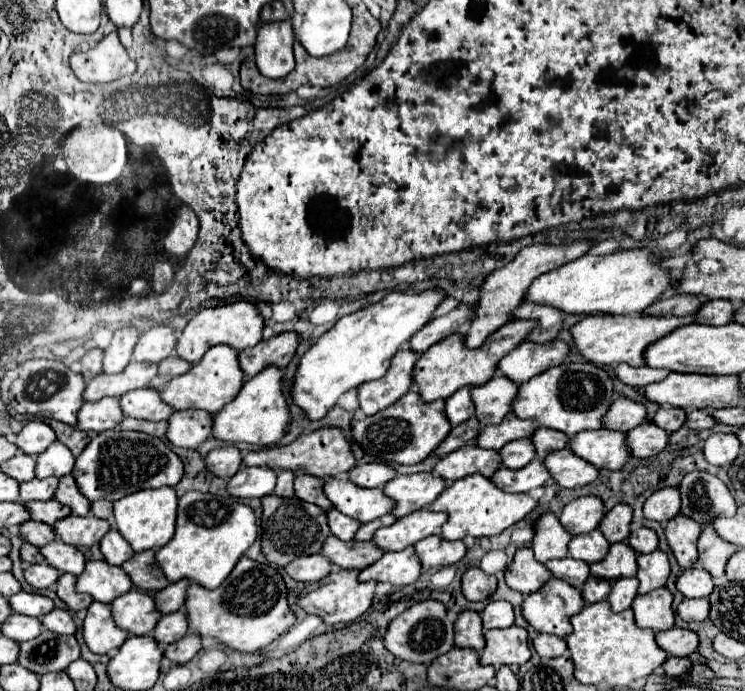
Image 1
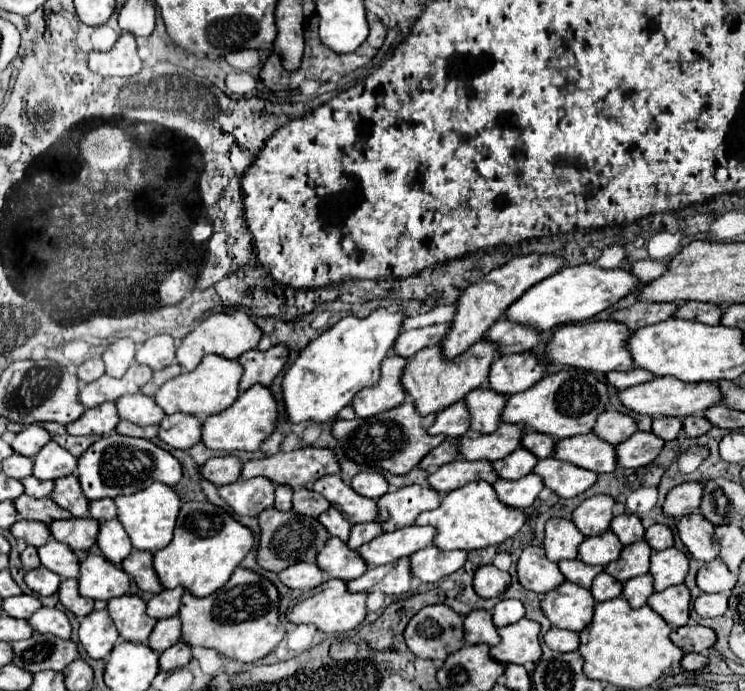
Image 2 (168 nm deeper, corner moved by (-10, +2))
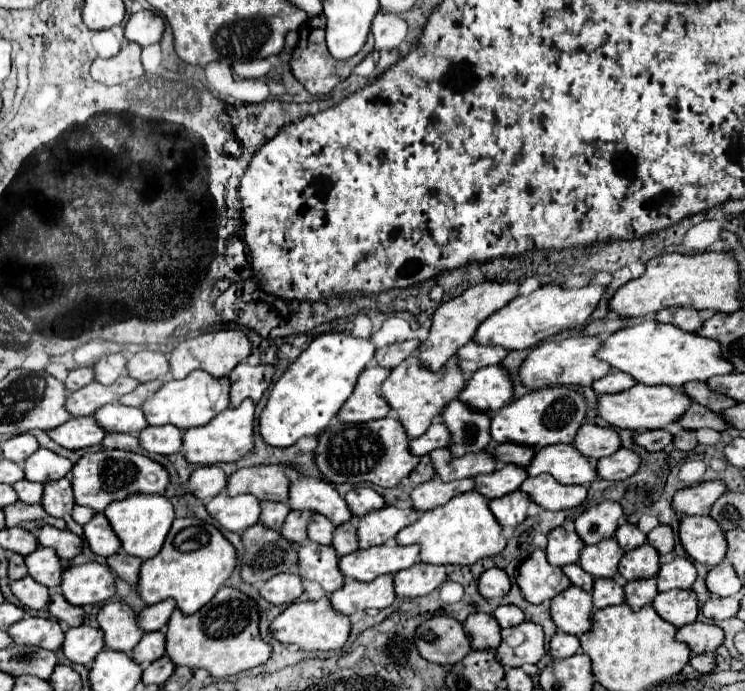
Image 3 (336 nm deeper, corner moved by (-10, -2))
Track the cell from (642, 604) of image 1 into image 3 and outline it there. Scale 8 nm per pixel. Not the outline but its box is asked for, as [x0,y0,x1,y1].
[653,591,699,625]

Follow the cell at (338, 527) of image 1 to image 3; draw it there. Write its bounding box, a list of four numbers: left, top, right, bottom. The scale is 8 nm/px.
[307,515,335,545]

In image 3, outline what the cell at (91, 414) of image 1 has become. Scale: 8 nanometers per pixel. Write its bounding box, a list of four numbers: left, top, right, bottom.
[47,417,105,449]

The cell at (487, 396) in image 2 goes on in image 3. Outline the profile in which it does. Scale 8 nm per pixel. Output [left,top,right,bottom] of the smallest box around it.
[441,399,491,457]

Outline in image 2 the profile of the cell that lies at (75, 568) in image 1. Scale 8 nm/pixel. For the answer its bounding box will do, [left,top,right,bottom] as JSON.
[39,539,79,579]

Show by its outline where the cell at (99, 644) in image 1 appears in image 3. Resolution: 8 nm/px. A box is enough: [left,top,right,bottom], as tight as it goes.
[63,625,103,667]

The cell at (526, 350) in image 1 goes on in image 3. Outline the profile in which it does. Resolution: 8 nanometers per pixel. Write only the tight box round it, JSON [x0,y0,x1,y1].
[459,365,513,413]

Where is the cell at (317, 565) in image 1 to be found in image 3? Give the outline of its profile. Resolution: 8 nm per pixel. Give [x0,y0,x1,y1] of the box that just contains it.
[259,573,303,605]

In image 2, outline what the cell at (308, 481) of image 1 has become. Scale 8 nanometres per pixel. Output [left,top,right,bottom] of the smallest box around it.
[293,487,329,517]

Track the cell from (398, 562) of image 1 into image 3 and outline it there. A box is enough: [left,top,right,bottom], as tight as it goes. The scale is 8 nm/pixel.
[329,577,395,615]

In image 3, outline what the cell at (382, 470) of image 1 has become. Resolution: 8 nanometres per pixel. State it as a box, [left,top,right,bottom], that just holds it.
[345,487,385,517]

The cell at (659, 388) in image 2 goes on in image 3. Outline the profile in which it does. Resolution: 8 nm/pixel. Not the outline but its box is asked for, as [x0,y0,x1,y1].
[597,385,691,433]

